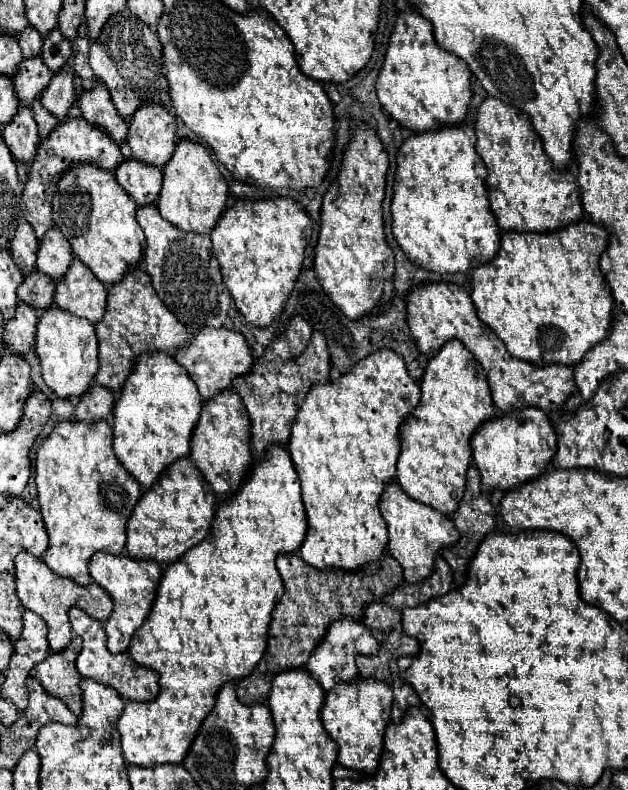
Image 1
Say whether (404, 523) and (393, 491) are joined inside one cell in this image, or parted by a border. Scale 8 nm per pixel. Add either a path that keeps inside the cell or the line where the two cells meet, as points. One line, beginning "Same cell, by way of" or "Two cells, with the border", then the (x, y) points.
Same cell, by way of (407, 510)

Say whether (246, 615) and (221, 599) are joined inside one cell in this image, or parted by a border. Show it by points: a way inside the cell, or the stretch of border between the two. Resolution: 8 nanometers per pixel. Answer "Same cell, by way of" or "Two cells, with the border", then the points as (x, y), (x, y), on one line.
Same cell, by way of (240, 616)

